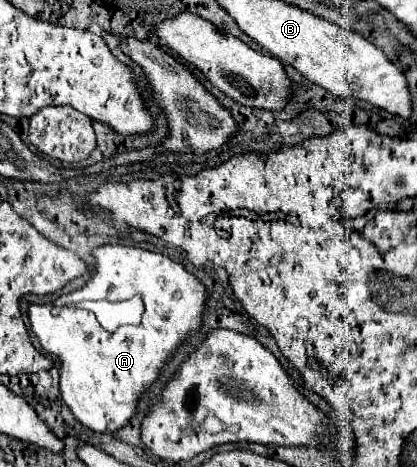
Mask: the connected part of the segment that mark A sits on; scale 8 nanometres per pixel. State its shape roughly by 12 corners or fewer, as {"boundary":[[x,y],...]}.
{"boundary":[[135,246],[29,304],[73,416],[111,434],[201,328],[205,286]]}

